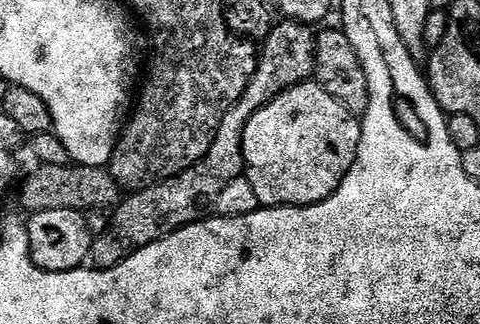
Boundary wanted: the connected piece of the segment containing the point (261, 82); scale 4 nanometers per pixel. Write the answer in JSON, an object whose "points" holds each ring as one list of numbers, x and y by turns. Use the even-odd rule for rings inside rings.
{"points":[[281,19,270,28,264,41,265,46,262,44,259,49,257,70,253,72,243,95,230,107,227,115,223,115,221,126,217,128,207,155,202,161,171,179,152,185,150,189,129,193,112,210,114,213,109,226,105,230,102,228,93,238,91,261,96,268,113,269,135,251,202,220,216,206,219,191,223,191,223,187,227,187,231,179,244,174,243,131,251,115,271,103,271,99,275,99,280,93,305,84,314,76,317,68,317,39,310,26]]}

